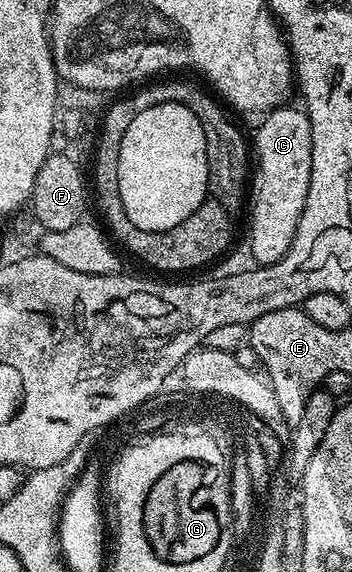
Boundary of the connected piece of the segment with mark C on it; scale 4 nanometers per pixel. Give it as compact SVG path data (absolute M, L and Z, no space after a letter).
M290 106L275 107L263 118L266 120L259 125L254 139L252 135L252 151L255 156L258 154L258 168L253 168L252 182L248 187L250 255L258 265L275 263L284 257L284 253L288 253L292 237L296 237L296 225L300 225L300 213L304 213L304 205L308 201L308 185L312 177L312 125L305 110L298 108L297 111Z

